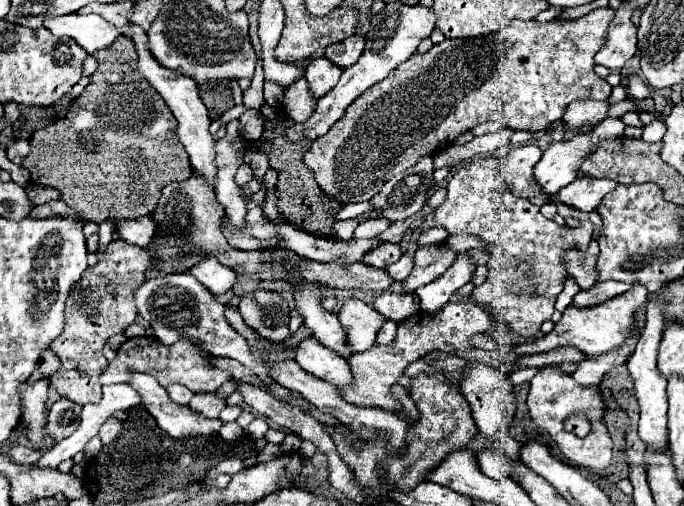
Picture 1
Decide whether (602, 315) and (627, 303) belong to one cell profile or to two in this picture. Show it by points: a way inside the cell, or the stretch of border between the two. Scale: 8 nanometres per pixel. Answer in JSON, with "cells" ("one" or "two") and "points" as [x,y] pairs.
{"cells":"one","points":[[616,313]]}

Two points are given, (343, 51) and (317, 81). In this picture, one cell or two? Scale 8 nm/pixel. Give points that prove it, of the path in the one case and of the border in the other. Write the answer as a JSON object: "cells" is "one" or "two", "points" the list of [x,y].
{"cells":"two","points":[[323,57],[326,57],[330,62],[332,62],[332,64],[334,64],[334,66],[338,66],[338,68],[341,68],[343,71]]}

